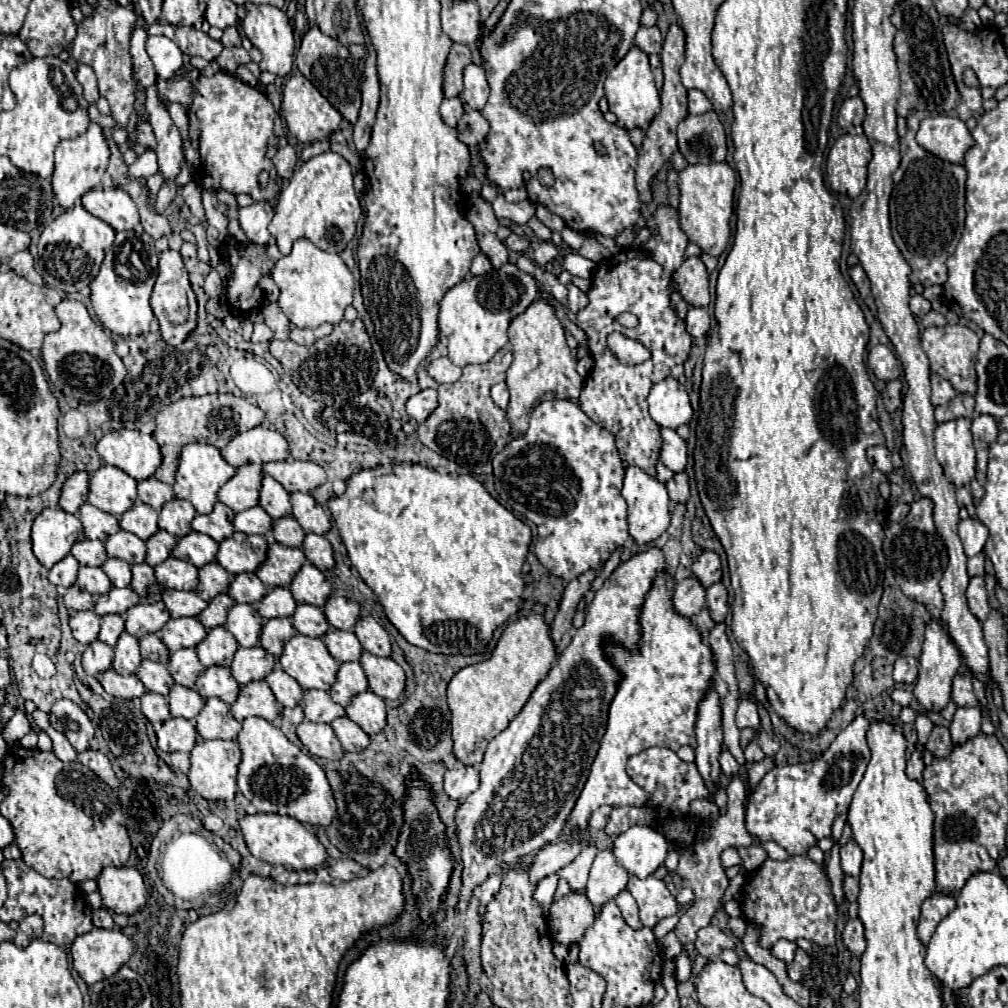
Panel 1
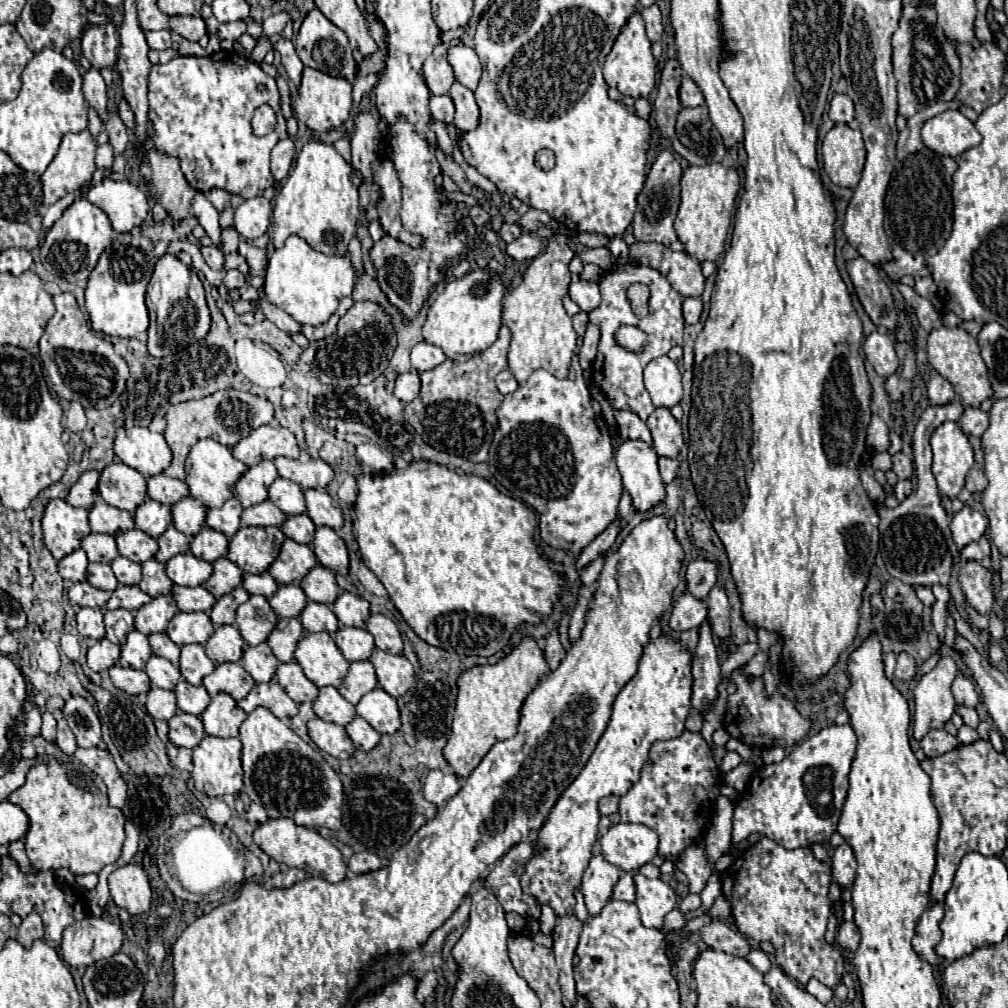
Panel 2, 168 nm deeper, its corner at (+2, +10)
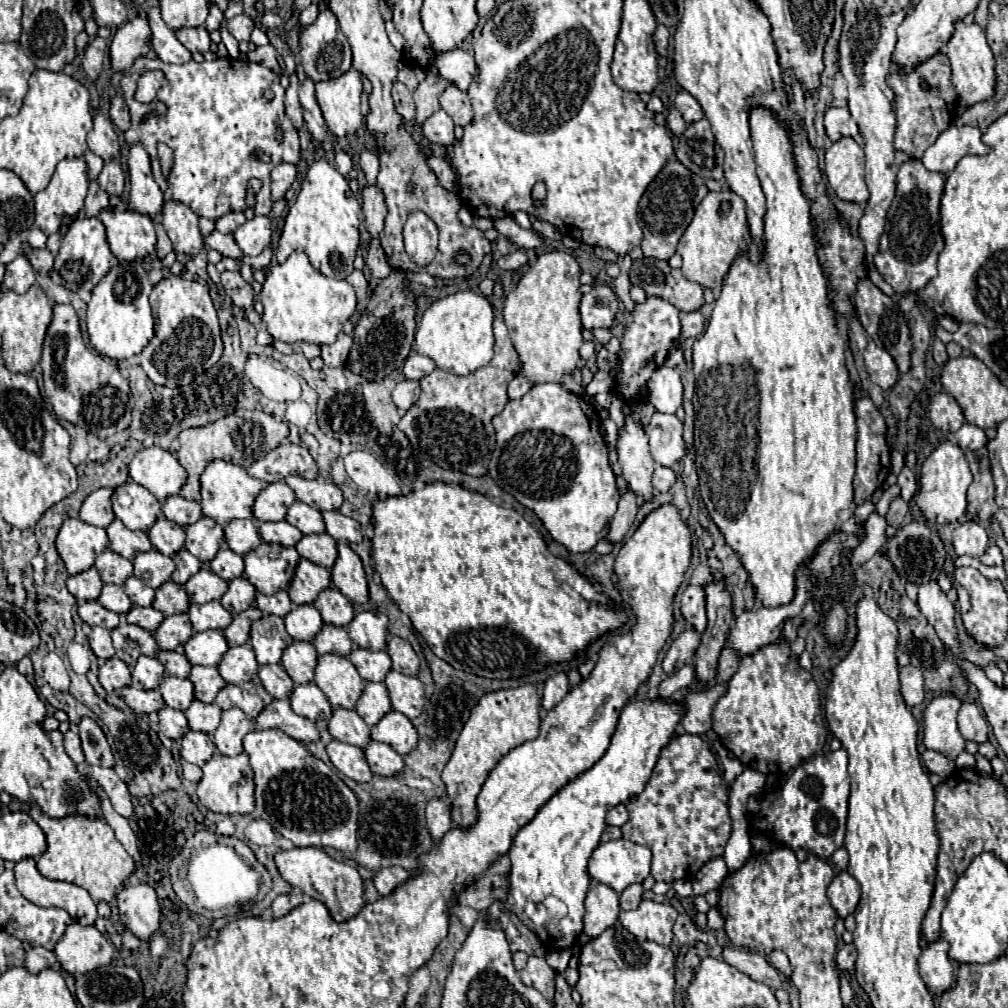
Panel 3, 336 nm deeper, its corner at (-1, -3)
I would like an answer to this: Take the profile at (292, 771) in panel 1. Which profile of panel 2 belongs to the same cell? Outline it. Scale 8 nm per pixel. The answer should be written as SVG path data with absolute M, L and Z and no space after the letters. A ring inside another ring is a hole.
M255 708L241 724L239 738L243 742L243 790L251 802L263 806L269 818L293 818L295 824L307 828L327 826L341 828L343 786L333 768L315 748L303 742L285 722L267 708Z

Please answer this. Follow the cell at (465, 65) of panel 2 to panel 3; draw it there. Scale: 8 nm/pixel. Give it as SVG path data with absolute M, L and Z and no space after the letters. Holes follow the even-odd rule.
M452 49L436 57L436 67L446 81L454 83L462 91L468 91L468 85L476 75L474 55L464 49Z

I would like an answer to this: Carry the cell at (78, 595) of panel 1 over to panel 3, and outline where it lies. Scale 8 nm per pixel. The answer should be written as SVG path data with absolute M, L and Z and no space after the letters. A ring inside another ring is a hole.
M80 601L78 603L78 613L80 613L82 621L88 623L90 627L98 625L98 627L104 627L104 629L112 631L118 625L118 615L114 611L104 609L98 601Z

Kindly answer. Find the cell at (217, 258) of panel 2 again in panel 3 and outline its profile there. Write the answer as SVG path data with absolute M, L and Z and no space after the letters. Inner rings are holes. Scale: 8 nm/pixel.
M224 271L220 277L222 277L222 285L224 285L224 289L238 289L238 287L244 287L244 285L246 285L246 281L242 279L240 273Z

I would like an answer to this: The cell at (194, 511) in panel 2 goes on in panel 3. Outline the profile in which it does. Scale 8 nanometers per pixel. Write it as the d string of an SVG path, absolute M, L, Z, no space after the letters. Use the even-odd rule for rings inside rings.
M202 517L198 523L186 527L186 549L202 563L216 557L216 551L224 545L224 529L210 517Z

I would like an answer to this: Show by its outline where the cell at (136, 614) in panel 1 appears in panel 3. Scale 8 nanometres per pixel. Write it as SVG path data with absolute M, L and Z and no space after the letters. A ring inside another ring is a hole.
M186 613L170 615L162 621L162 625L154 631L154 637L164 651L178 651L192 637L192 623Z

